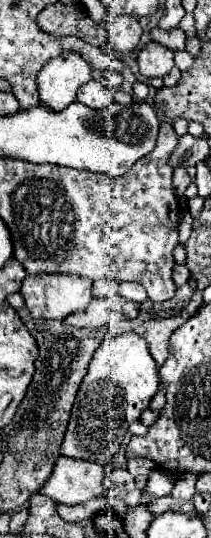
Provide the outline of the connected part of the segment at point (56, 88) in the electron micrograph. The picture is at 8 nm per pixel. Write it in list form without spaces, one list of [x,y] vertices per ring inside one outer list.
[[[66,50],[62,56],[52,58],[38,72],[40,100],[52,110],[62,110],[76,100],[76,90],[92,78],[94,66],[86,62],[74,50]]]

